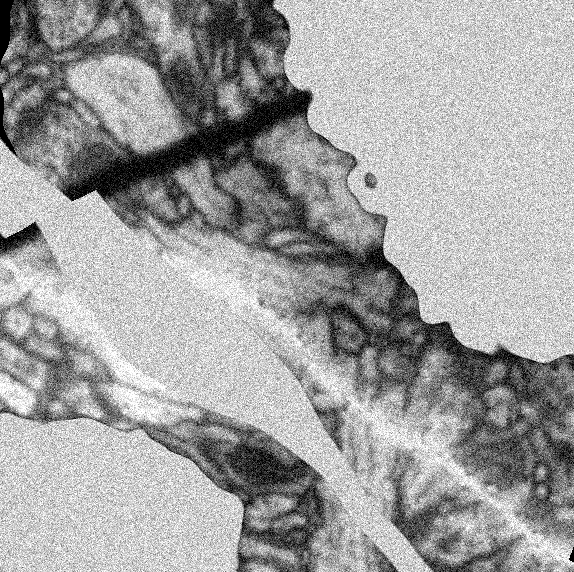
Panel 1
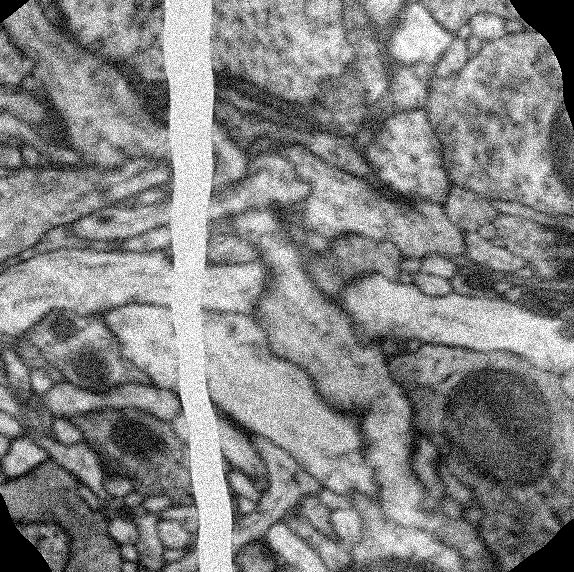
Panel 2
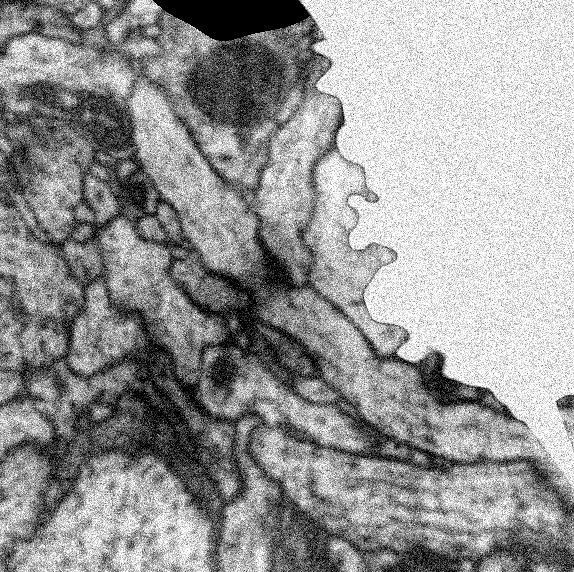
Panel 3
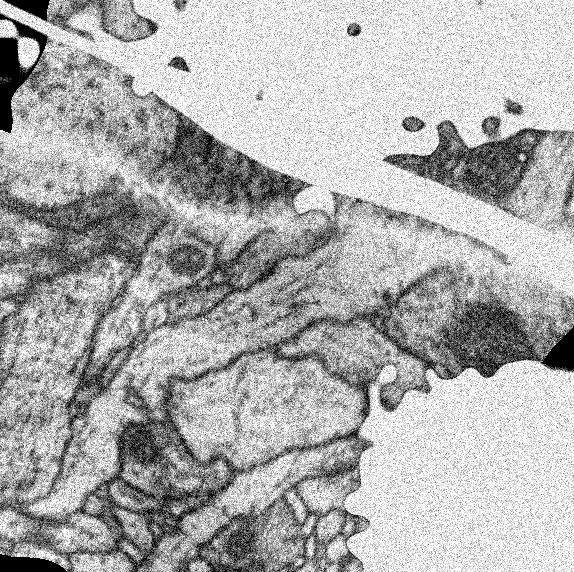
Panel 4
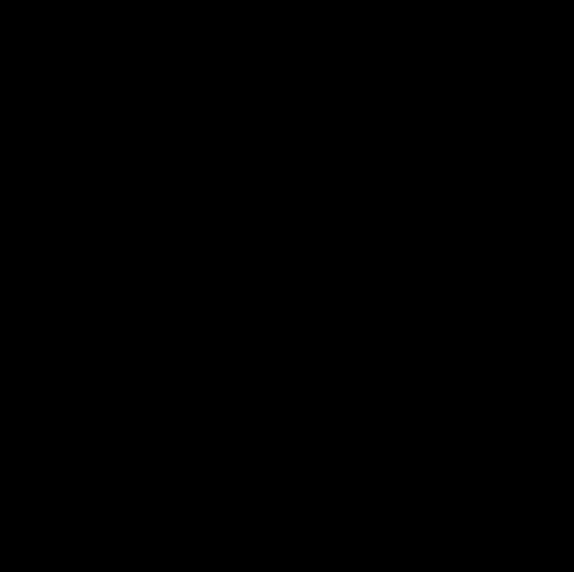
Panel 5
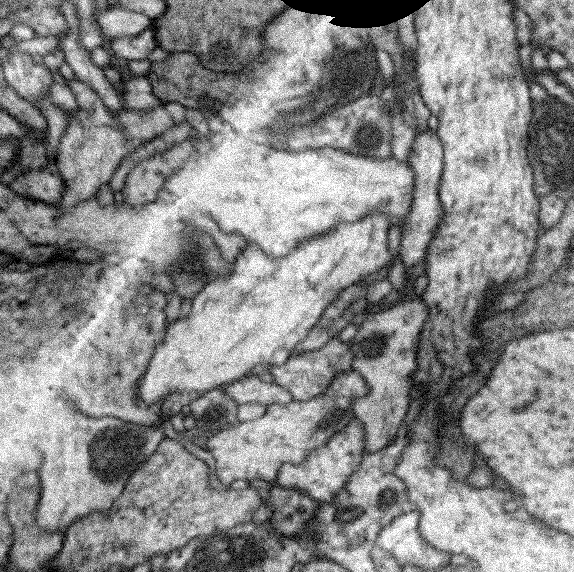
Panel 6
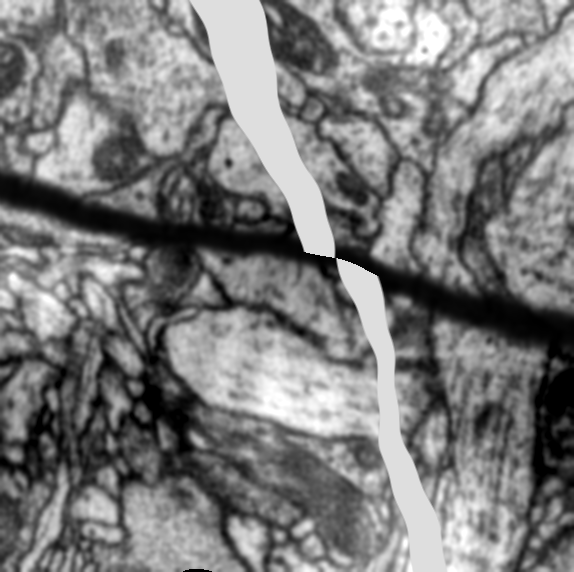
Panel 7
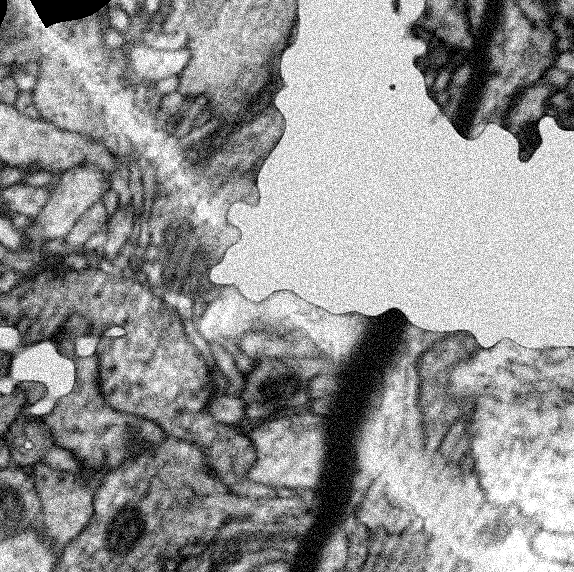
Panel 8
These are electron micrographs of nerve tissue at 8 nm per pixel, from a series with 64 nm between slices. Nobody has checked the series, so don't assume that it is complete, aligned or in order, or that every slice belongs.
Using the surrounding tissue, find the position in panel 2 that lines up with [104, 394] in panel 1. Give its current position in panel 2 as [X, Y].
[252, 457]

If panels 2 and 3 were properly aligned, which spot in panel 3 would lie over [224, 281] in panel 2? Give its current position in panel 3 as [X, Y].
[321, 333]

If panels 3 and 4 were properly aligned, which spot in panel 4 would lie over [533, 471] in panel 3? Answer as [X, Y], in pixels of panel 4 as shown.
[47, 474]

